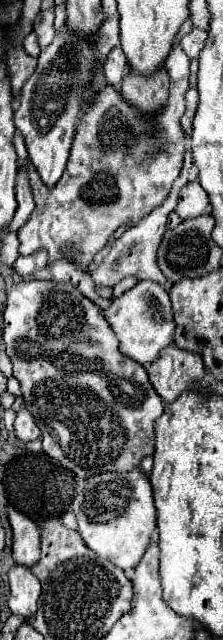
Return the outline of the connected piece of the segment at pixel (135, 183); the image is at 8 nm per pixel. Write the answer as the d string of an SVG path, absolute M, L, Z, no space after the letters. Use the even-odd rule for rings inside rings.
M176 46L164 66L170 70L170 96L168 106L164 106L156 118L140 118L140 114L136 114L136 110L124 102L116 88L102 86L80 114L76 124L76 140L70 150L70 162L60 182L48 188L44 186L36 168L30 162L24 164L36 210L32 212L28 224L20 230L22 256L46 250L48 264L66 260L86 272L96 252L106 246L110 236L120 226L136 226L136 222L140 222L148 210L154 210L160 206L160 202L164 202L164 198L168 198L170 180L176 178L184 164L186 134L180 128L180 118L184 114L190 60L182 48ZM160 152L164 154L162 158L168 162L170 170L160 172L160 162L154 160ZM172 152L176 152L176 156ZM70 252L74 256L70 256Z

